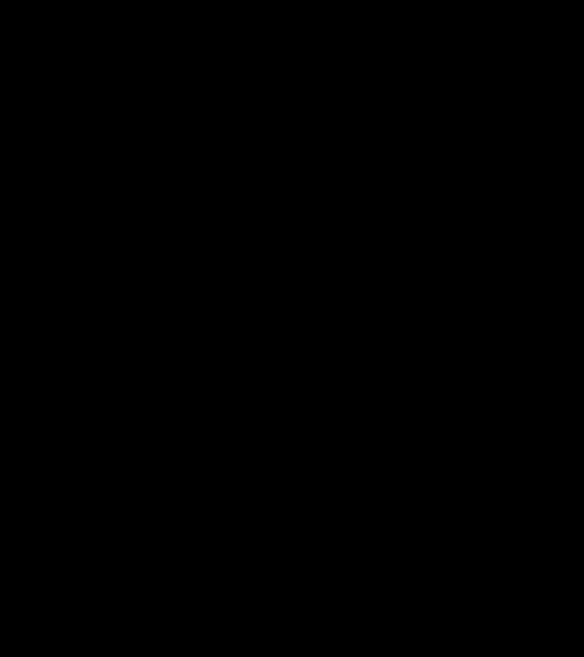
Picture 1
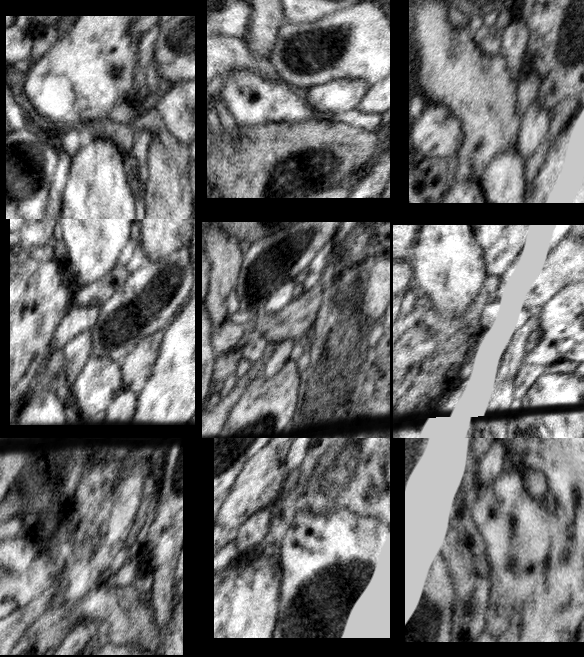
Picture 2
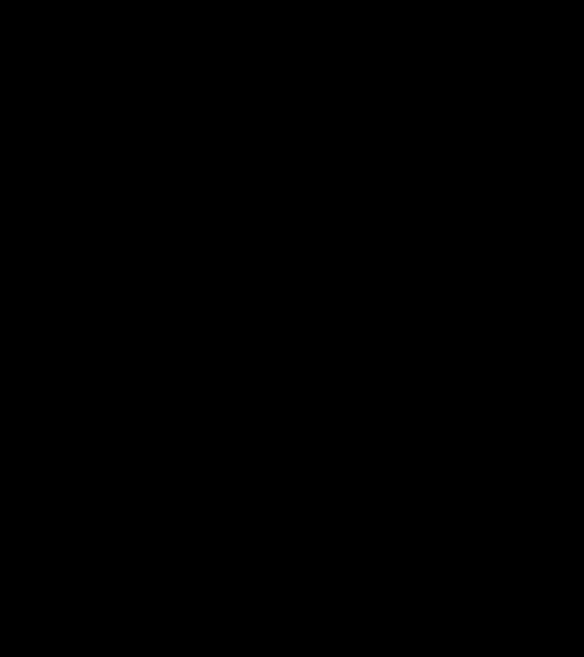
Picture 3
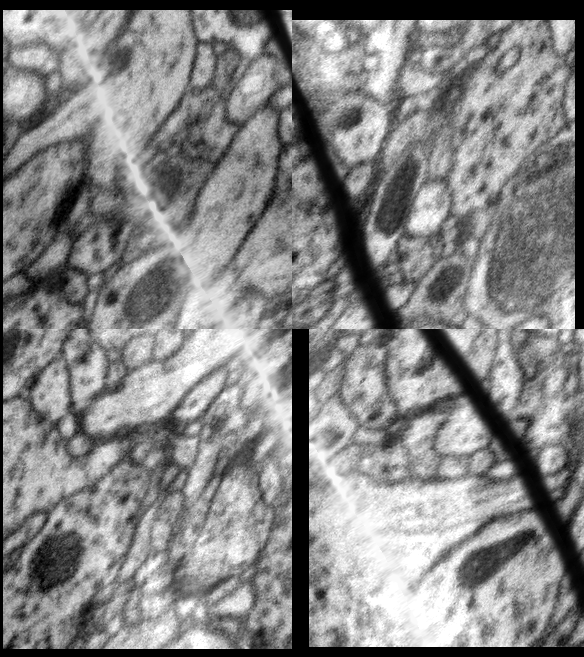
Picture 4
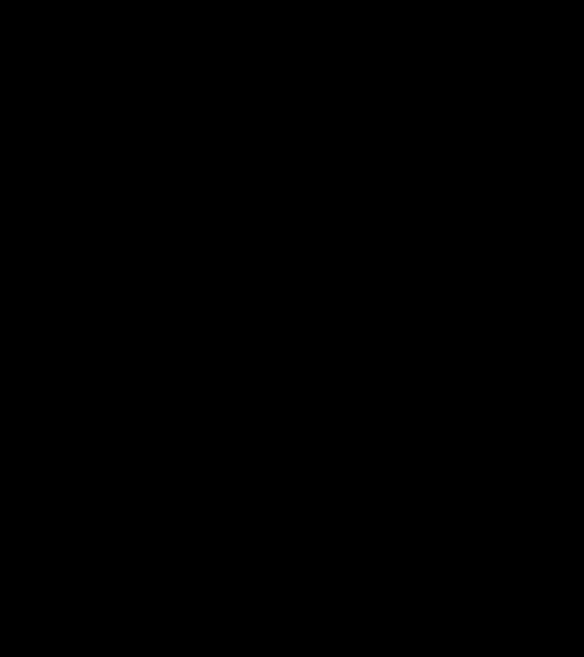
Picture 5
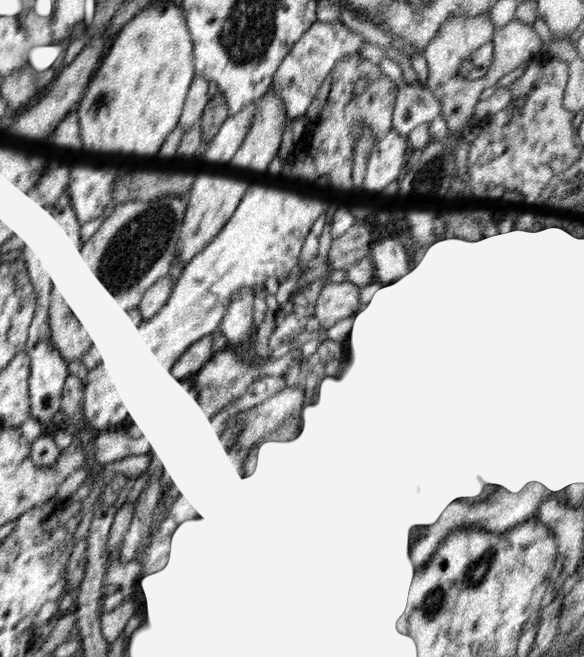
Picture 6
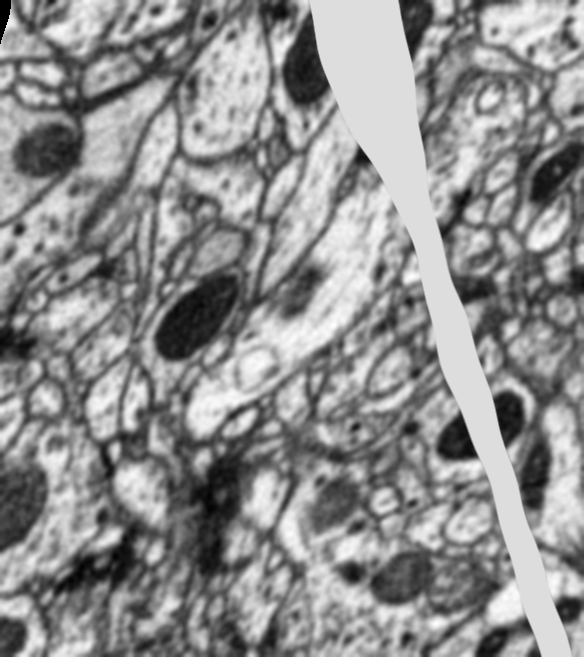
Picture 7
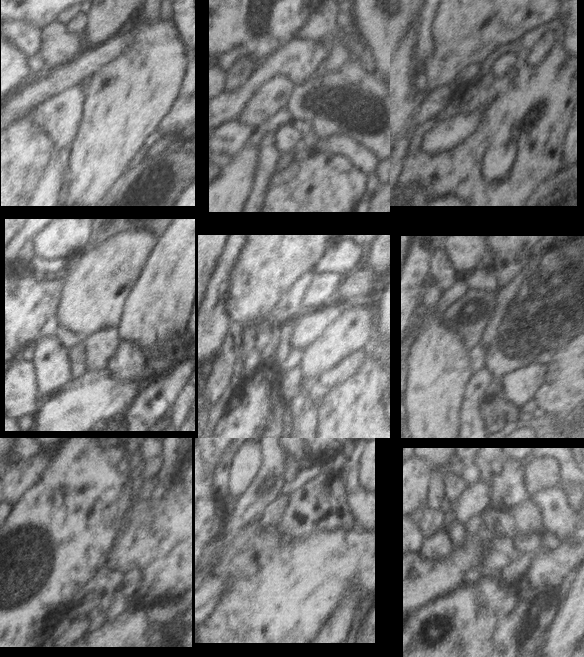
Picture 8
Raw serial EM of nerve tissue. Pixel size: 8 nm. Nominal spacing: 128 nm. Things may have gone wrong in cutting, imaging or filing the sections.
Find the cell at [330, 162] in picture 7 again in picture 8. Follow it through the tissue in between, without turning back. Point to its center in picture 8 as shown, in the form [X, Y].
[157, 310]

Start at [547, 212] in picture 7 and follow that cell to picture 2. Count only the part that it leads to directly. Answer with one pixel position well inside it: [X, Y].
[504, 185]

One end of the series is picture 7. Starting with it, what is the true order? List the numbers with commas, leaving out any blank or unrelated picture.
7, 6, 4, 8, 2

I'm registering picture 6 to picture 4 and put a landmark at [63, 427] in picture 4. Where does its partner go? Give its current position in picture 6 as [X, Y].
[27, 430]

